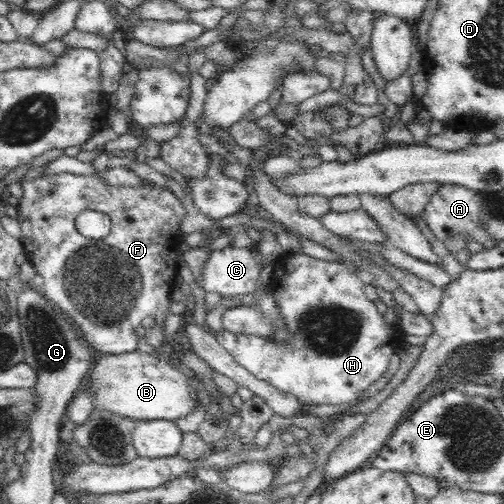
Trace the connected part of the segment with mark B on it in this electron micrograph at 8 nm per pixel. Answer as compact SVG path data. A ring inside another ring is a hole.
M128 352L120 355L97 355L95 364L91 370L90 381L92 384L88 390L95 390L97 398L92 404L92 410L104 409L112 411L120 416L129 416L137 421L141 420L176 420L182 416L188 416L195 410L199 409L198 396L195 396L195 386L193 379L182 374L176 366L165 362L165 360L146 352Z

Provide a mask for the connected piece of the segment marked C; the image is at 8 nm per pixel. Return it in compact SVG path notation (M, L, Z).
M247 247L210 250L200 281L195 282L205 293L218 292L222 297L248 294L264 264L260 253L253 254Z

